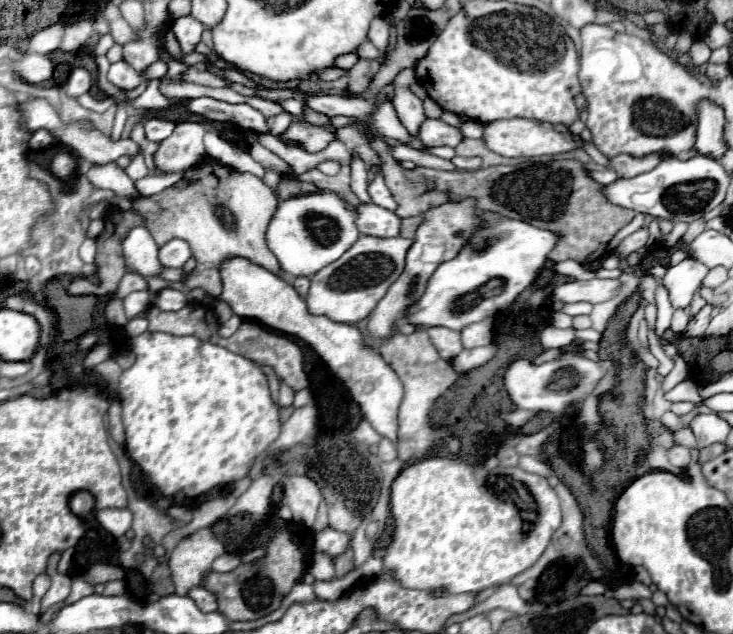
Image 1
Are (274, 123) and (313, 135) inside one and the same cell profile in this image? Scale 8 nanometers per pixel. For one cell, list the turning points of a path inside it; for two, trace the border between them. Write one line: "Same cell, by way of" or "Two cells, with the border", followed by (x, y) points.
Two cells, with the border (279, 137), (281, 136), (281, 134), (283, 134), (283, 132), (285, 132), (285, 130), (287, 130), (287, 128), (289, 128), (289, 126), (294, 121)

